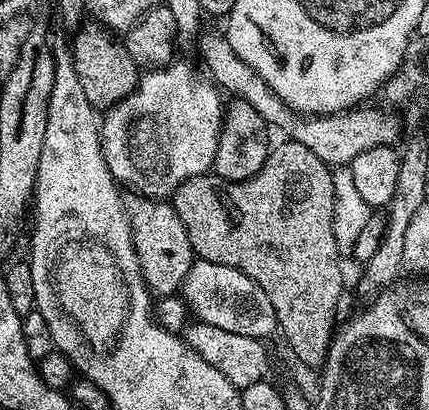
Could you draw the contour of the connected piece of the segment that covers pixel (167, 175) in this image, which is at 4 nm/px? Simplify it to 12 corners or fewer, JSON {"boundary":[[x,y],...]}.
{"boundary":[[188,63],[102,115],[117,184],[164,201],[216,161],[226,103]]}

